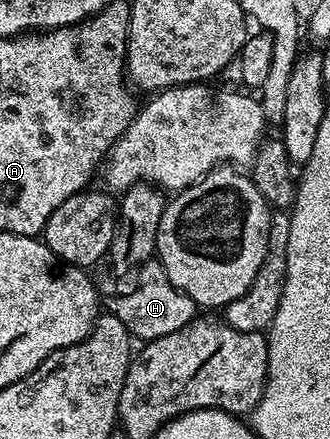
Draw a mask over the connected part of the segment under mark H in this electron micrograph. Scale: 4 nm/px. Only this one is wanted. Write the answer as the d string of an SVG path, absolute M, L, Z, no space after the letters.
M152 260L143 263L134 272L128 273L115 287L111 290L111 295L106 295L105 306L110 313L118 316L119 319L125 324L125 328L136 339L150 340L152 338L160 338L161 336L169 336L169 332L177 332L181 328L185 328L189 323L196 321L197 307L194 300L185 292L181 292L169 280L169 276L165 272L162 262Z

